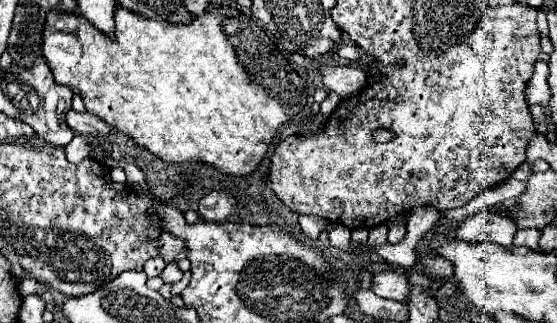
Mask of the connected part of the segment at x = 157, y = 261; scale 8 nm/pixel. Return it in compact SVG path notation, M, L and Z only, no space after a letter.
M161 256L155 257L145 262L143 271L146 273L147 277L156 277L160 275L165 266L166 264Z

